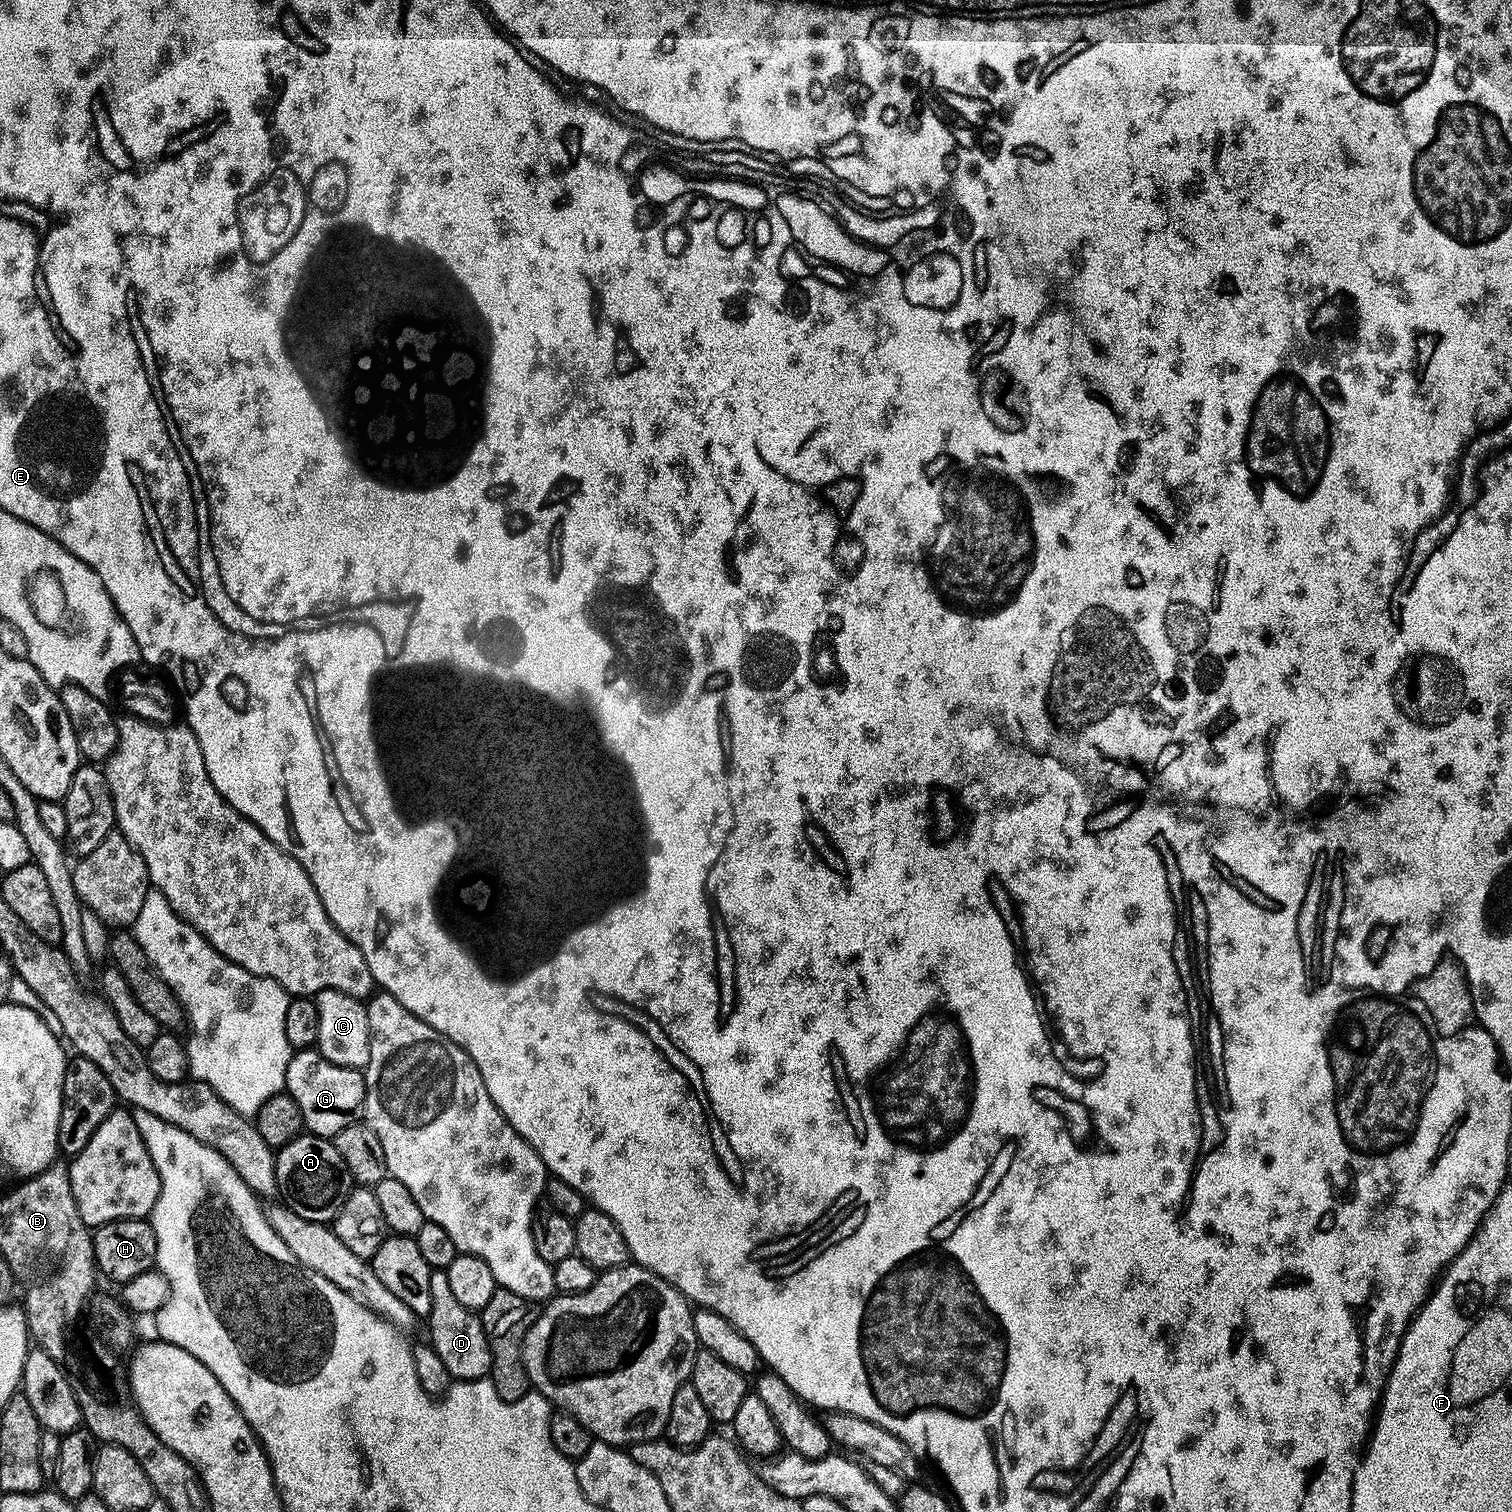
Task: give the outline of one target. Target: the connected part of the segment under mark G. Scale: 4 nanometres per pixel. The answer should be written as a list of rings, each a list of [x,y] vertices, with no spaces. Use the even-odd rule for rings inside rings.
[[[318,1050],[293,1051],[286,1066],[284,1086],[288,1096],[298,1102],[305,1129],[313,1136],[335,1138],[338,1130],[346,1130],[346,1126],[357,1123],[364,1115],[366,1086],[363,1071],[358,1068],[334,1066],[334,1062],[322,1058]]]

